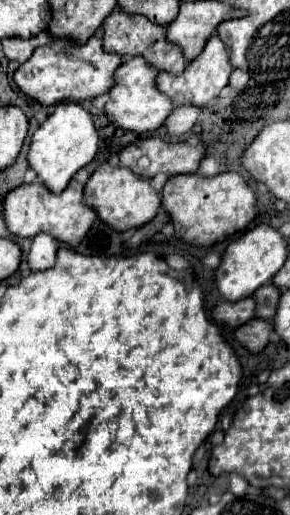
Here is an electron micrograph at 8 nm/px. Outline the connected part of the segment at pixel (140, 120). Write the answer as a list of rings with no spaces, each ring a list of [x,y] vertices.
[[[133,57],[119,65],[119,69],[115,71],[115,85],[109,89],[109,101],[105,103],[107,119],[127,131],[137,133],[155,131],[157,127],[161,127],[173,111],[173,103],[155,87],[155,77],[157,71],[151,65],[147,65],[143,57]]]

